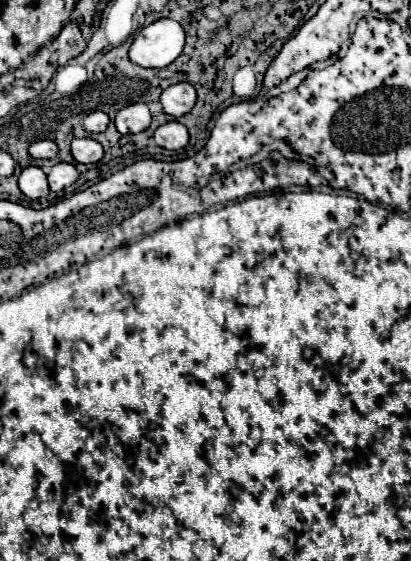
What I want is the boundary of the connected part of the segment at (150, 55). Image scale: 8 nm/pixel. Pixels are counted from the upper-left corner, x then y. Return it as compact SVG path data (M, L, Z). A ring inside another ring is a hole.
M158 19L144 27L130 45L130 61L140 67L168 67L184 49L184 29L174 19Z

